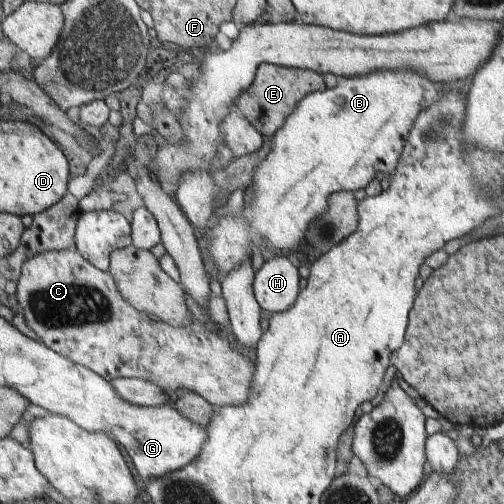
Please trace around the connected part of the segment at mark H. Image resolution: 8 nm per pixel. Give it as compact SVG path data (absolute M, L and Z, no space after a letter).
M287 256L265 259L254 278L254 293L262 308L271 314L289 310L302 293L299 267Z

